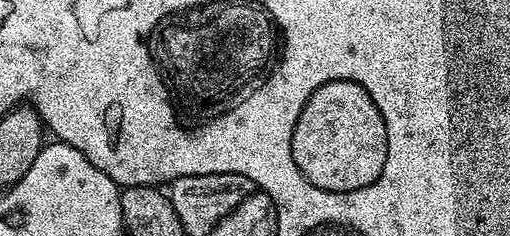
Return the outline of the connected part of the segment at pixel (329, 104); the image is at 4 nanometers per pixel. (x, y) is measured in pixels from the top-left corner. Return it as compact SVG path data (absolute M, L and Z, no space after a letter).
M350 81L322 83L322 87L310 95L306 107L302 107L302 115L298 115L298 123L292 132L292 154L294 163L298 163L298 171L302 171L314 187L335 193L348 190L348 181L336 181L336 149L340 149L340 141L348 141L348 169L352 169L352 173L360 173L356 189L372 185L372 177L364 177L364 173L372 173L372 169L368 169L372 161L368 161L368 157L356 157L356 145L364 145L364 141L388 141L384 109L380 109L380 105L360 99L356 105L357 121L352 121L352 92L354 86Z

